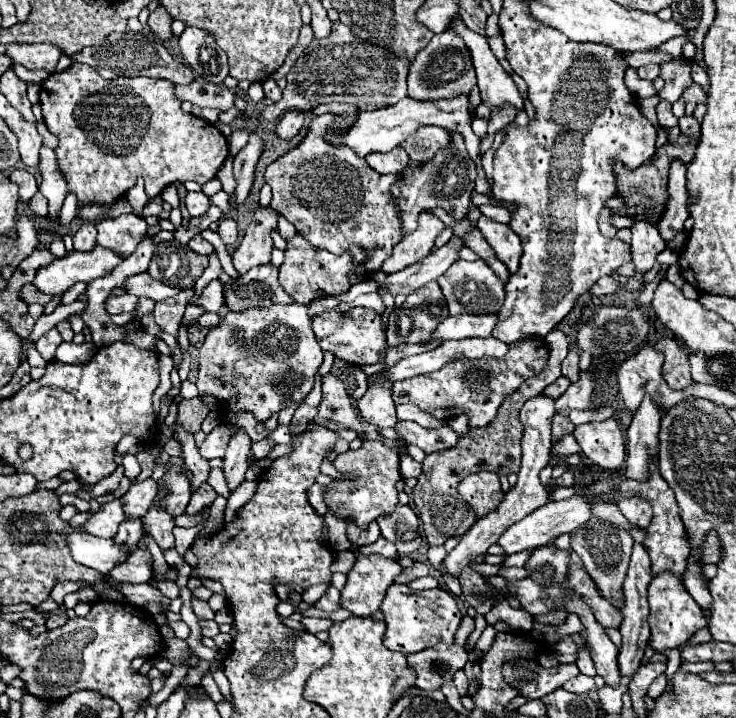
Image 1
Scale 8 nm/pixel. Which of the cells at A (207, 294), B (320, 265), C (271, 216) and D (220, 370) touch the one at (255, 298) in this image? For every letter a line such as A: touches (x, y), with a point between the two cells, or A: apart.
A: touches (224, 293)
B: touches (282, 287)
C: touches (254, 267)
D: touches (261, 306)

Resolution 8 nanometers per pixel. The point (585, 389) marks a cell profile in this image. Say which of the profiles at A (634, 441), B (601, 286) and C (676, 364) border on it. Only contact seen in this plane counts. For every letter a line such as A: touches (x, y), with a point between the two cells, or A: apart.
A: apart
B: apart
C: apart

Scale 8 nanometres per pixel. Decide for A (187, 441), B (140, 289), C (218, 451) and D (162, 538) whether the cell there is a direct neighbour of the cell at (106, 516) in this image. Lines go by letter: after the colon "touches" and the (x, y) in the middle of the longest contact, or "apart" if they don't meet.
A: apart
B: apart
C: apart
D: apart

